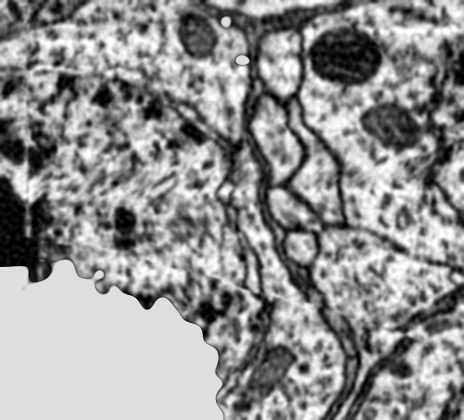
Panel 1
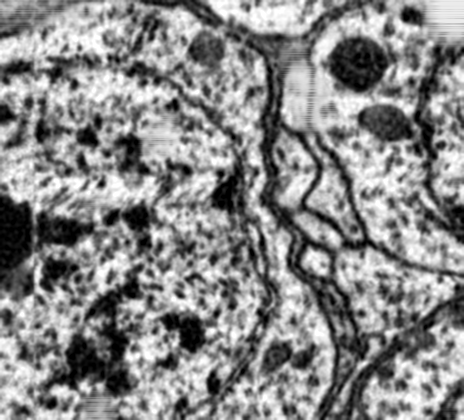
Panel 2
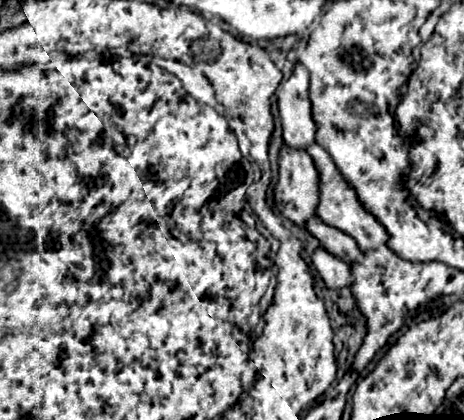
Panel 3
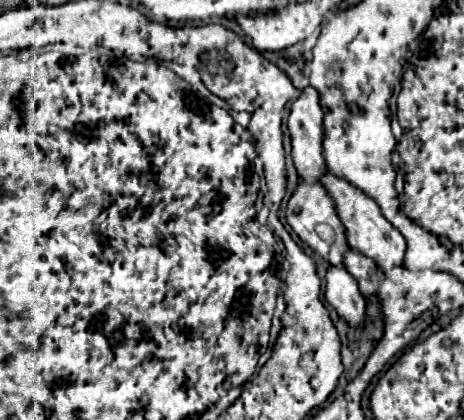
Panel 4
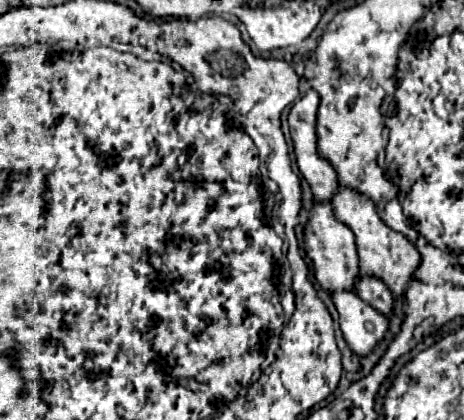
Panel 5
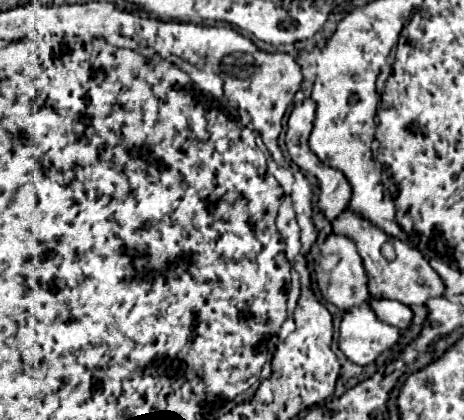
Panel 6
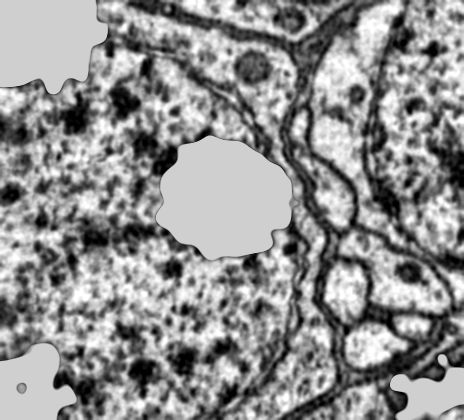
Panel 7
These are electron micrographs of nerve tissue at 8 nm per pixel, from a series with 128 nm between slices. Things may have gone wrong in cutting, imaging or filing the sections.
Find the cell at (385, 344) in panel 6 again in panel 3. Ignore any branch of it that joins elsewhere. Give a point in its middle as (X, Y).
(337, 273)

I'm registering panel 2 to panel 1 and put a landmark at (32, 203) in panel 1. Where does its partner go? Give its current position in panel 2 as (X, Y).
(39, 205)

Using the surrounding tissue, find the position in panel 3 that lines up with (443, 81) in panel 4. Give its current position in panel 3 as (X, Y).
(438, 73)

